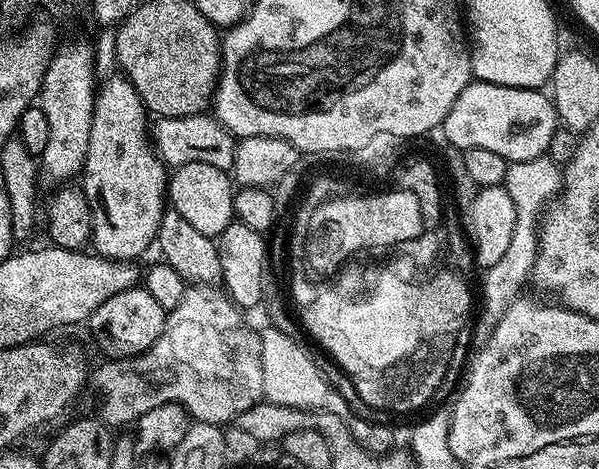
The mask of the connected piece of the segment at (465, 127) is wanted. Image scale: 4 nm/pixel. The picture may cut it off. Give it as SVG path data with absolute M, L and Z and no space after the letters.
M474 80L457 97L453 109L446 115L441 133L459 151L488 149L505 157L509 163L519 165L521 161L546 154L558 125L554 102L542 90Z

